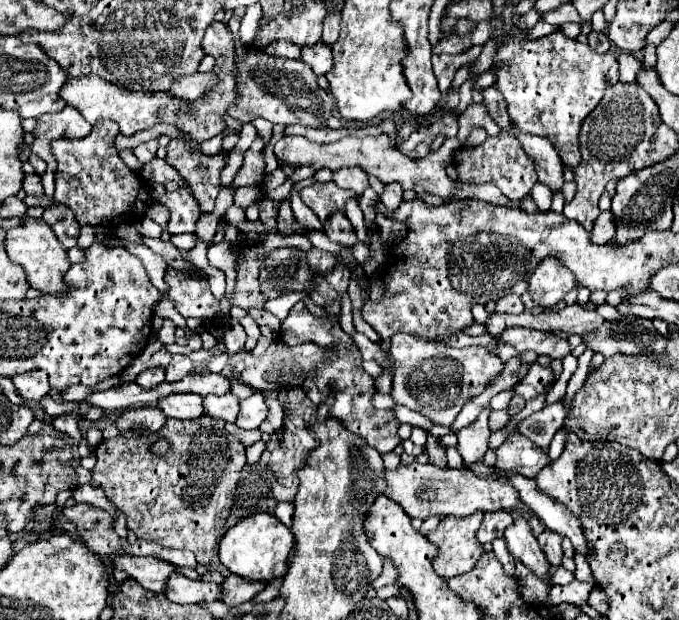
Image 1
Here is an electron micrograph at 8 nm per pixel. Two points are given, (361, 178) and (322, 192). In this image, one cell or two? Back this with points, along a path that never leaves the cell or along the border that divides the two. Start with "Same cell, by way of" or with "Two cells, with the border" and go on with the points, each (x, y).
Two cells, with the border (333, 180), (340, 188), (351, 190), (353, 191), (353, 193), (356, 193), (360, 196)

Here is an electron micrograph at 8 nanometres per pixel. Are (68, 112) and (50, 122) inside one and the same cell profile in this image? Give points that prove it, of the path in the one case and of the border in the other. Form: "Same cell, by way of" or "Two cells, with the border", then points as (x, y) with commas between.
Same cell, by way of (59, 116)

